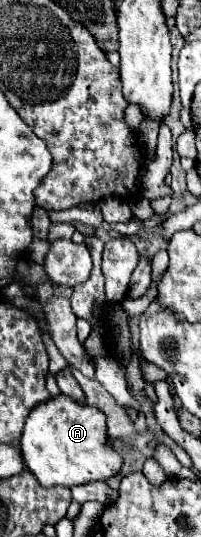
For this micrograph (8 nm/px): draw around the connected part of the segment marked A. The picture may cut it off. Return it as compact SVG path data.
M59 394L47 402L37 404L27 422L19 442L25 458L25 466L35 474L41 486L79 486L97 480L109 480L119 474L123 456L113 448L107 436L105 414L87 404L79 404L73 398Z

